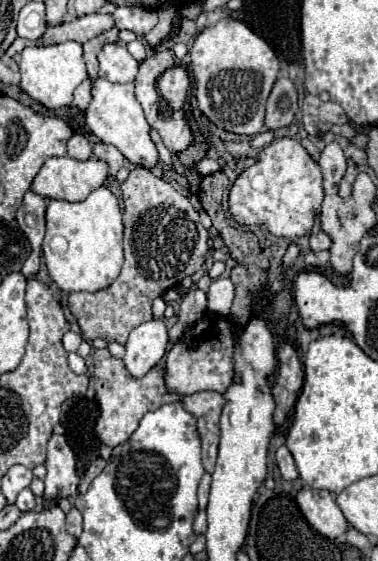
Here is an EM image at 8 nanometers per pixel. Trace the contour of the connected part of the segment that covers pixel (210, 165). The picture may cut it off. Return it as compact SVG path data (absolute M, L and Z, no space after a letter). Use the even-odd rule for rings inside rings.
M202 159L200 163L196 163L196 171L200 173L200 175L210 175L210 173L216 173L216 171L220 171L222 167L220 167L220 163L218 161L214 161L214 159Z

